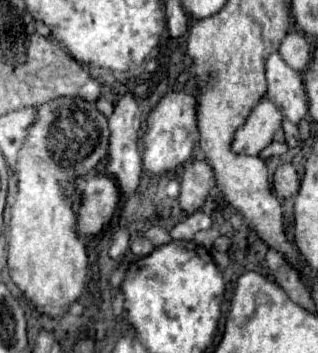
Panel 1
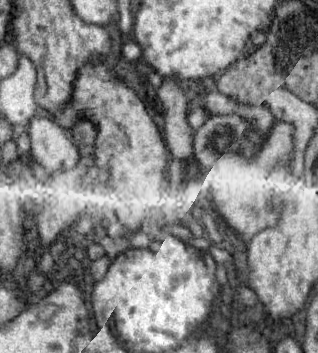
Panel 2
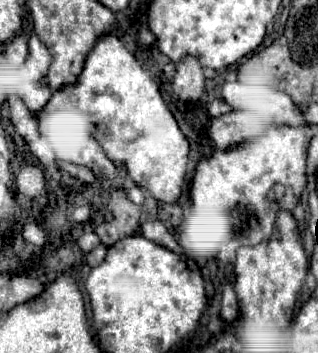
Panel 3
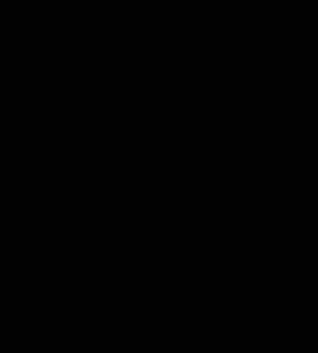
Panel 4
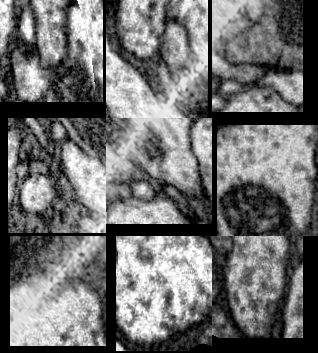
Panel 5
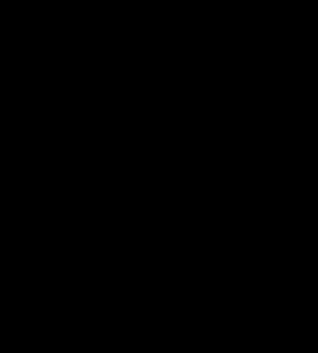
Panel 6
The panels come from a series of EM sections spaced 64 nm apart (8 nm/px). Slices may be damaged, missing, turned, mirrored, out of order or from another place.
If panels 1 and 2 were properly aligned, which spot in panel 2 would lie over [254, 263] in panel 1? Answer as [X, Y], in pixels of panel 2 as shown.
[66, 273]

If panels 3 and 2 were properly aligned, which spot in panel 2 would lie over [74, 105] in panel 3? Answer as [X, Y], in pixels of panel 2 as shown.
[58, 115]

